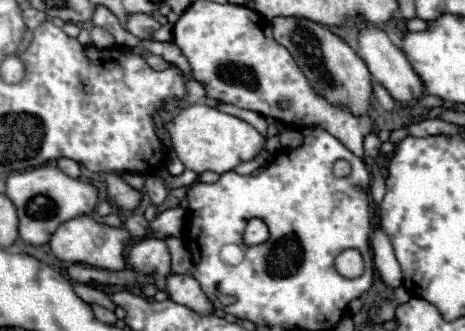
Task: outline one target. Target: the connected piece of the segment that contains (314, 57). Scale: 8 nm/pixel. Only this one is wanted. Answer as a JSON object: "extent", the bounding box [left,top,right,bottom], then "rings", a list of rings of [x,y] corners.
{"extent":[271,16,371,112],"rings":[[[277,16],[271,20],[271,28],[275,40],[295,56],[295,62],[303,68],[305,76],[327,102],[347,104],[351,112],[371,112],[371,74],[367,64],[345,40],[341,40],[323,24],[295,16]]]}

